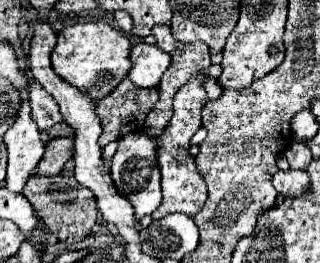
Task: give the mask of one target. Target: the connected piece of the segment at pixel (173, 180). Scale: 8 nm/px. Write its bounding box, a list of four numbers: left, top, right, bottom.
[153,75,207,219]

